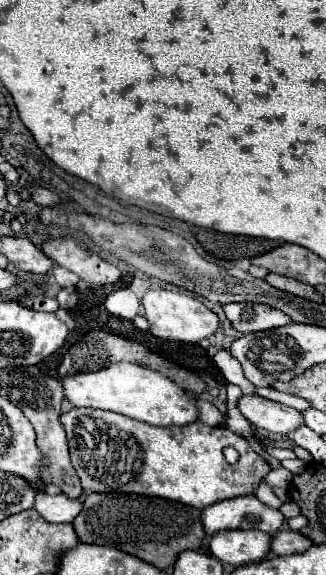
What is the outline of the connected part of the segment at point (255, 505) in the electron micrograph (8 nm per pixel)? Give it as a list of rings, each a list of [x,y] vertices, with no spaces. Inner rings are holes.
[[[248,495],[218,501],[202,509],[202,523],[208,535],[222,529],[260,529],[272,535],[282,527],[284,517],[278,509],[272,509],[254,495]]]

